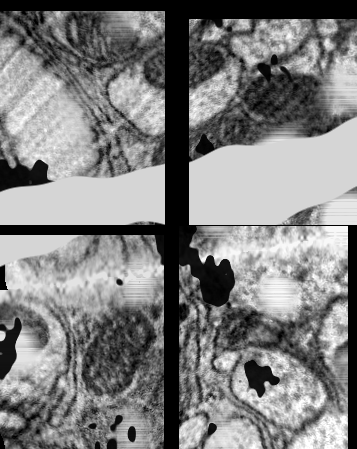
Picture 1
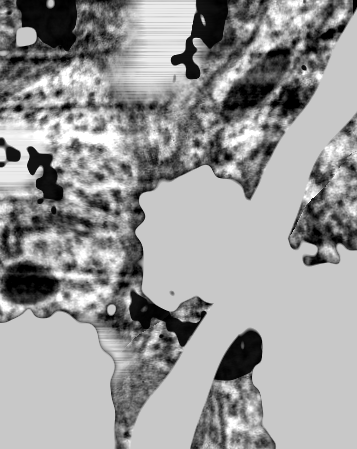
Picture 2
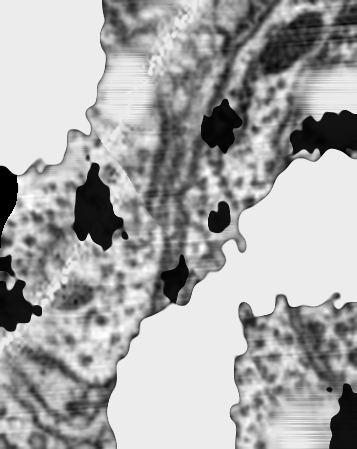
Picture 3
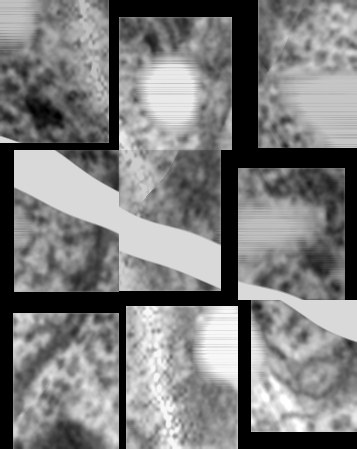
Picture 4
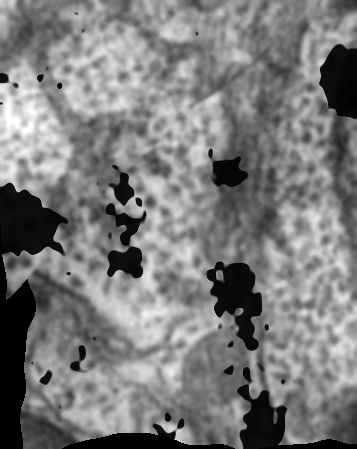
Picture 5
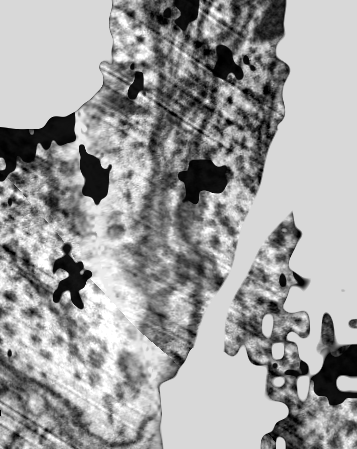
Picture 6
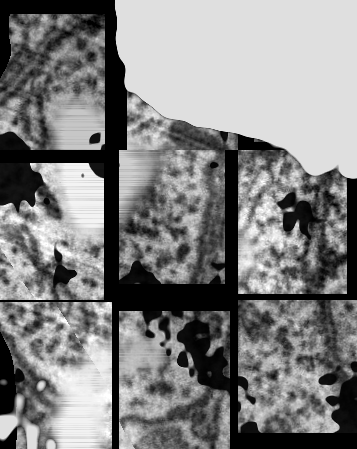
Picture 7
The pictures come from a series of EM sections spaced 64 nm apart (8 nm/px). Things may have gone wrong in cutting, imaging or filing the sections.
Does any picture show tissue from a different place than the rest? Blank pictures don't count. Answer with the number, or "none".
1

